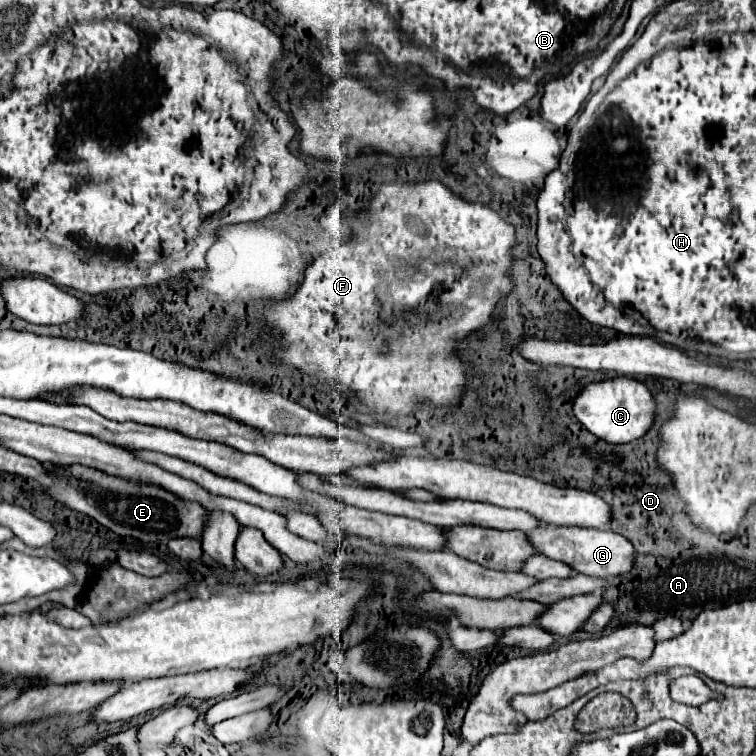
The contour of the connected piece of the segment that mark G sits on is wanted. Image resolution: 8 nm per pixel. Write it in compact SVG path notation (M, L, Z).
M542 524L536 526L534 530L530 530L528 542L544 556L566 562L568 566L572 566L578 574L586 574L586 576L598 576L598 578L612 578L618 574L624 574L628 570L632 570L634 566L634 548L632 544L612 532L612 530L594 530L594 528L572 528L572 526L552 526L552 524Z

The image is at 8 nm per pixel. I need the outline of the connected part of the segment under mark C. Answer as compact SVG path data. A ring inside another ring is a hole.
M628 376L588 384L574 400L576 418L600 440L608 444L626 444L646 434L654 422L654 400L650 390Z

